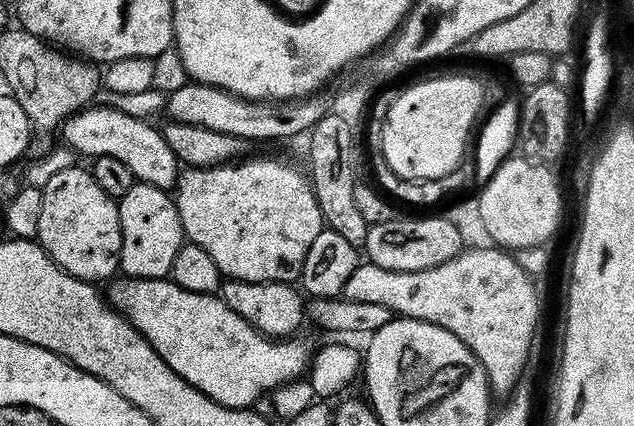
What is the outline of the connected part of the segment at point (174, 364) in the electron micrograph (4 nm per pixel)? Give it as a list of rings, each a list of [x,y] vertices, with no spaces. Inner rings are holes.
[[[122,278],[122,281],[108,292],[108,299],[131,326],[140,330],[140,334],[164,358],[164,362],[180,378],[184,378],[192,386],[196,386],[208,398],[220,402],[229,408],[248,408],[260,399],[263,394],[301,377],[308,368],[306,348],[298,338],[270,338],[263,336],[240,314],[236,314],[217,295],[196,294],[192,290],[184,290],[169,278],[161,280],[140,280]]]

